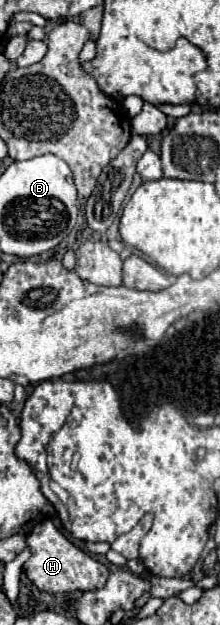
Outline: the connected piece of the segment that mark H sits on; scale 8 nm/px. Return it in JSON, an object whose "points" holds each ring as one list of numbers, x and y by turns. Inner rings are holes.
{"points":[[43,521,33,527,27,535,27,545,31,549,31,557,23,565,23,573,27,579,39,589,47,593,71,593,71,591,91,591,101,589,109,577,109,569,91,559,87,553,77,549,55,525,53,521]]}

